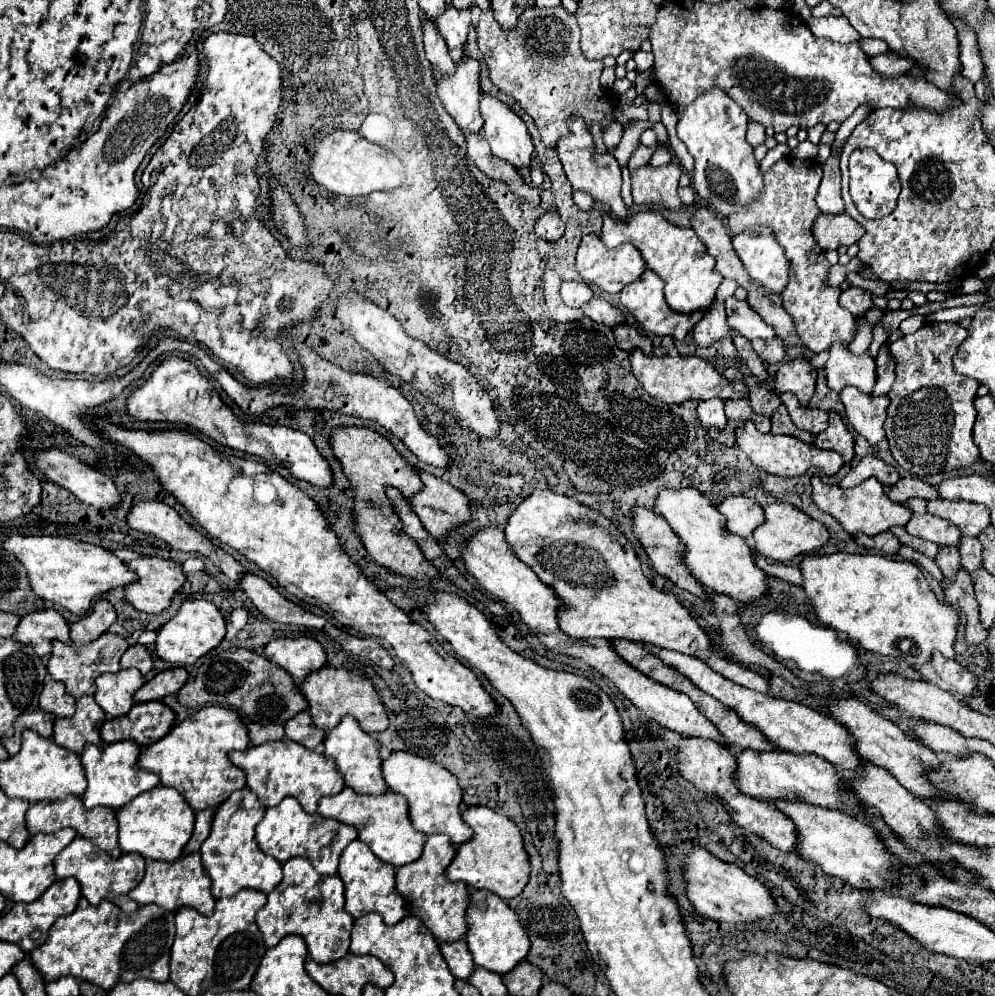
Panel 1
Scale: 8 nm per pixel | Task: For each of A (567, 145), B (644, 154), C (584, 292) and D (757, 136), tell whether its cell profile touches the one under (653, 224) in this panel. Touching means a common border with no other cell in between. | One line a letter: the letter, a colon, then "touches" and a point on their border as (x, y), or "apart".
A: touches (613, 217)
B: apart
C: apart
D: apart

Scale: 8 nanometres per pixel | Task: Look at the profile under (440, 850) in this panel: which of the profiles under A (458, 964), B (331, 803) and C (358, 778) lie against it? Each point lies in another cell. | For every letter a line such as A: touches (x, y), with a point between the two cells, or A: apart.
A: touches (451, 942)
B: touches (419, 855)
C: apart

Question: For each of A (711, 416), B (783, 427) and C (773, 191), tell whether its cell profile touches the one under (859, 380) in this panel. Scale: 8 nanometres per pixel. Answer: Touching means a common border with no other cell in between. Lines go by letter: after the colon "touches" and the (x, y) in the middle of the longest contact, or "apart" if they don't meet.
A: apart
B: apart
C: touches (837, 342)

